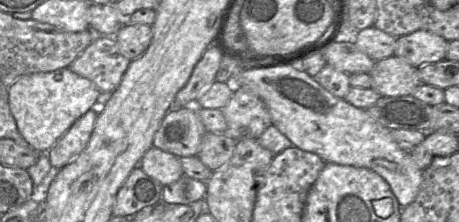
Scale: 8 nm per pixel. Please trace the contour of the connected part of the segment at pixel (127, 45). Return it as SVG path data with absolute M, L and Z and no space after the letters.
M146 24L124 25L116 34L116 42L122 55L129 60L142 56L153 38L153 28Z

